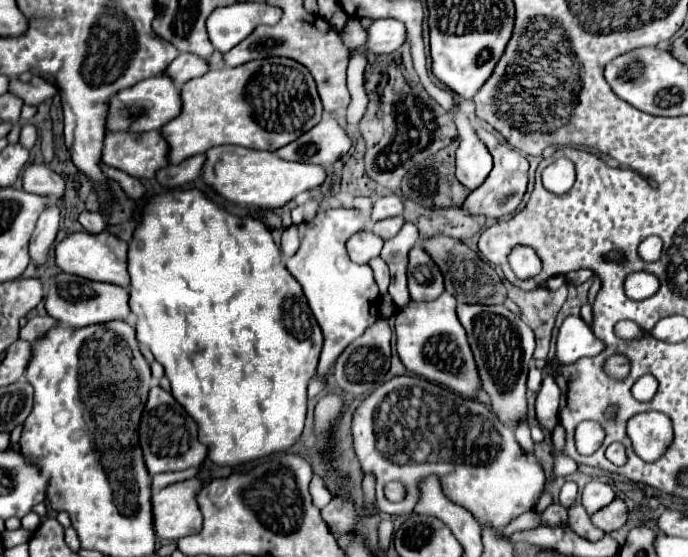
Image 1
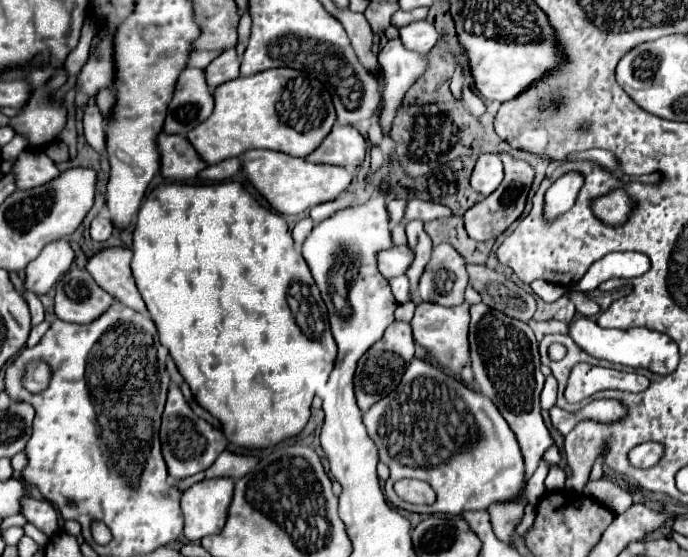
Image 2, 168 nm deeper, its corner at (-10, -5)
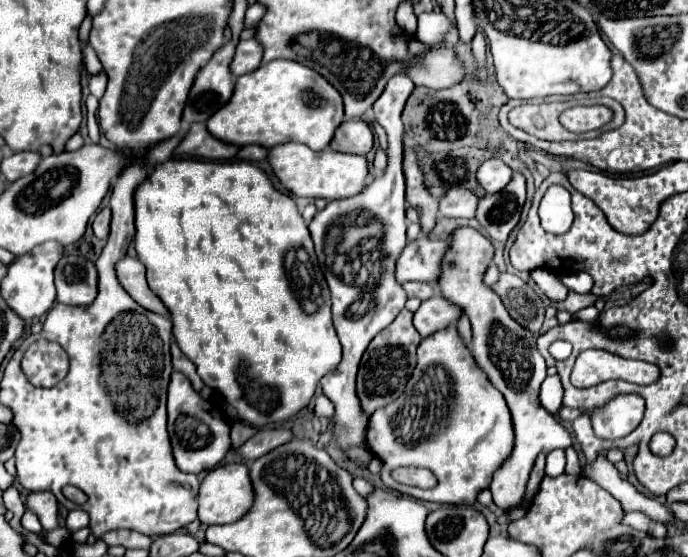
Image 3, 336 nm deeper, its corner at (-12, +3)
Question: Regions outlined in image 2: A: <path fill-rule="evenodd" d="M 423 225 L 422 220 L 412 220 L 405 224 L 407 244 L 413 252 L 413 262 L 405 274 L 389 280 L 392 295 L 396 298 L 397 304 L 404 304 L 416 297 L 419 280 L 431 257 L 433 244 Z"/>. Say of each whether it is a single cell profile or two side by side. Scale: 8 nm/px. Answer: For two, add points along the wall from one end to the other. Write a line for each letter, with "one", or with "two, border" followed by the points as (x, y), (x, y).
A: two, border (405, 274), (404, 276), (408, 280), (408, 292), (413, 297)

